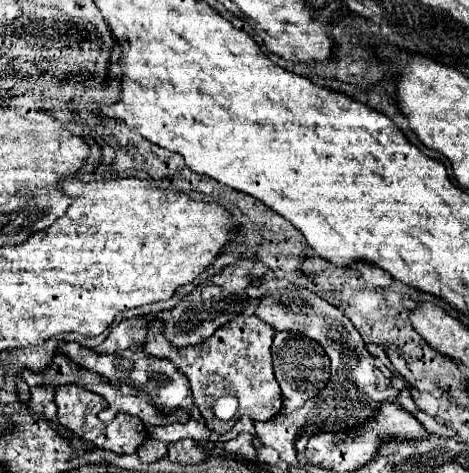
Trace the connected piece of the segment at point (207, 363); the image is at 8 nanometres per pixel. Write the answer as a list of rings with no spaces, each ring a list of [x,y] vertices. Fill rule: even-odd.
[[[149,316],[147,320],[147,338],[143,344],[143,352],[149,352],[157,358],[171,360],[191,384],[195,394],[195,404],[199,406],[203,418],[207,420],[207,428],[225,434],[233,426],[233,422],[223,422],[213,414],[213,404],[219,396],[235,396],[239,400],[239,416],[249,414],[253,420],[269,420],[281,410],[281,388],[273,376],[271,345],[275,330],[265,324],[257,316],[235,316],[229,324],[217,328],[217,332],[201,344],[179,348],[171,344],[165,334],[163,320]]]

